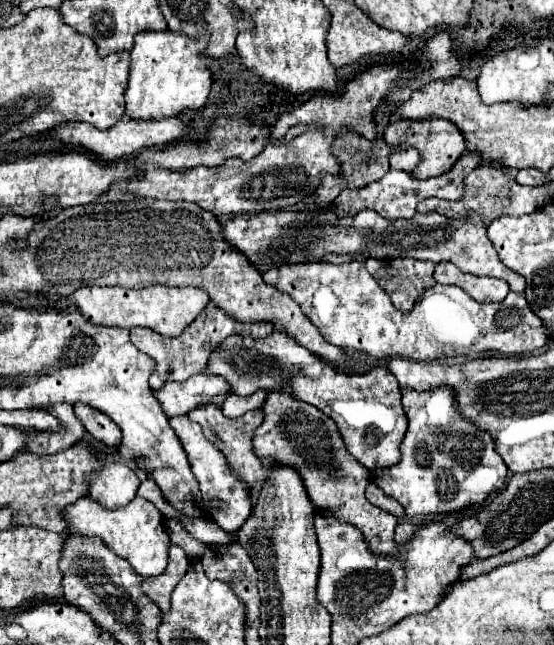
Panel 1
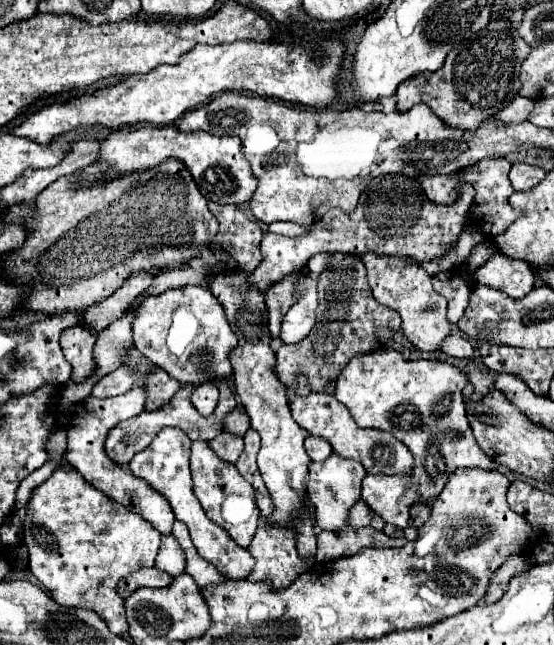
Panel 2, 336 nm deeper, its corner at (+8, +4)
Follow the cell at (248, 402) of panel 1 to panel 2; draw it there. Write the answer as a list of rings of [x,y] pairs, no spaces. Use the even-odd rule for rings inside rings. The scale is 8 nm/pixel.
[[[334,254],[330,268],[320,274],[318,296],[320,306],[316,312],[314,330],[302,342],[282,344],[276,352],[274,372],[286,388],[294,388],[298,376],[304,376],[314,392],[324,392],[324,388],[340,376],[344,366],[354,356],[364,356],[366,352],[372,354],[384,348],[386,340],[390,340],[400,328],[400,316],[394,310],[374,302],[360,256]]]

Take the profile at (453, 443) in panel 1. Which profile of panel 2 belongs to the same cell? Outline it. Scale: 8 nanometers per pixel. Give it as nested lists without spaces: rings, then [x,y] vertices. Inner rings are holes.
[[[380,350],[378,354],[370,354],[370,358],[352,358],[346,370],[342,370],[340,380],[336,380],[334,396],[344,406],[348,406],[352,418],[360,428],[378,428],[386,430],[398,440],[402,440],[408,450],[414,456],[414,468],[412,474],[366,474],[362,481],[362,500],[380,514],[386,522],[406,528],[410,522],[410,506],[418,502],[430,502],[438,498],[438,494],[444,490],[450,474],[456,468],[482,468],[492,470],[492,460],[484,454],[484,450],[476,444],[476,438],[472,434],[472,428],[466,420],[466,410],[462,402],[462,388],[466,382],[466,374],[458,370],[456,366],[442,362],[442,360],[404,360],[400,352],[396,350]]]

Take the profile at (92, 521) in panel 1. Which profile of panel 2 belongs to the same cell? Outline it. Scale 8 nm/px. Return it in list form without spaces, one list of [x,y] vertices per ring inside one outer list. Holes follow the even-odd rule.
[[[172,534],[162,536],[162,544],[156,556],[156,568],[168,572],[170,576],[180,576],[184,572],[184,564],[186,564],[186,556],[180,544],[176,542],[176,538]]]

